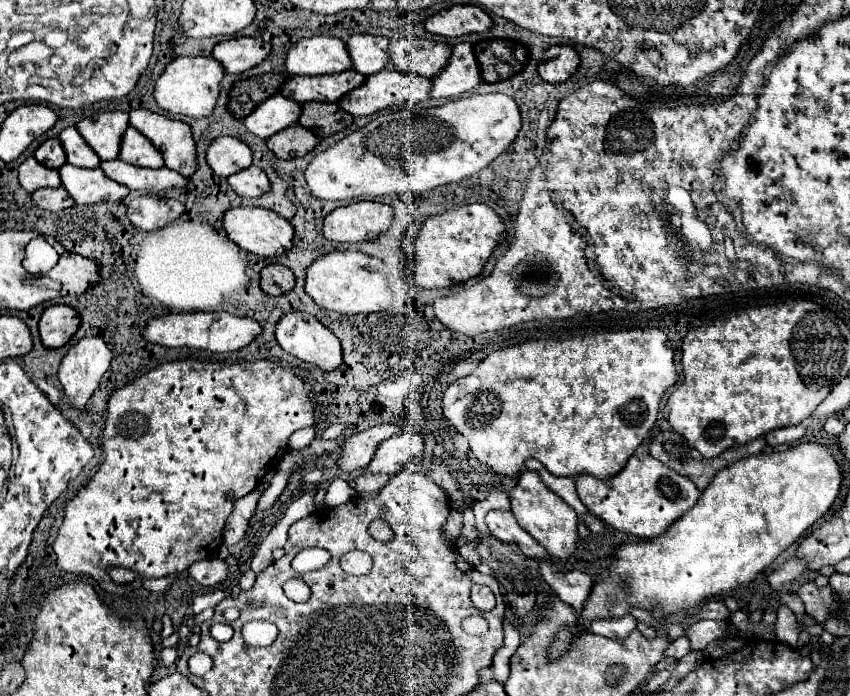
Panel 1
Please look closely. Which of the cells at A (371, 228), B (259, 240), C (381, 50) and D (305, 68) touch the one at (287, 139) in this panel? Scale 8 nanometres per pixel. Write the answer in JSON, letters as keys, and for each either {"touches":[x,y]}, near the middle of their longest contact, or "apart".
{"A":"apart","B":"apart","C":"apart","D":"apart"}

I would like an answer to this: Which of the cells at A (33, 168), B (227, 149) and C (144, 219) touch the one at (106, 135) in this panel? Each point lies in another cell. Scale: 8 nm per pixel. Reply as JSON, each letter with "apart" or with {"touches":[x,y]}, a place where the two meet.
{"A":"apart","B":"apart","C":"apart"}

